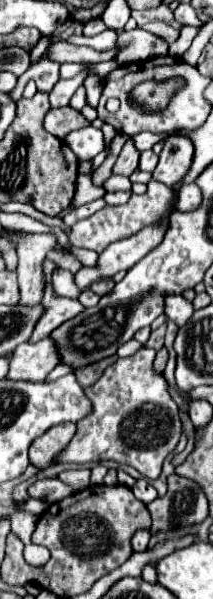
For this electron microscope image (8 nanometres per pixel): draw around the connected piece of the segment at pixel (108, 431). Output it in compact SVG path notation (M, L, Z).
M143 347L135 355L107 367L101 379L87 387L85 393L93 403L93 413L77 425L75 437L55 455L53 463L95 463L111 459L135 467L147 479L161 475L163 461L179 443L181 421L177 405L167 393L165 377L153 373L153 359L155 351Z

